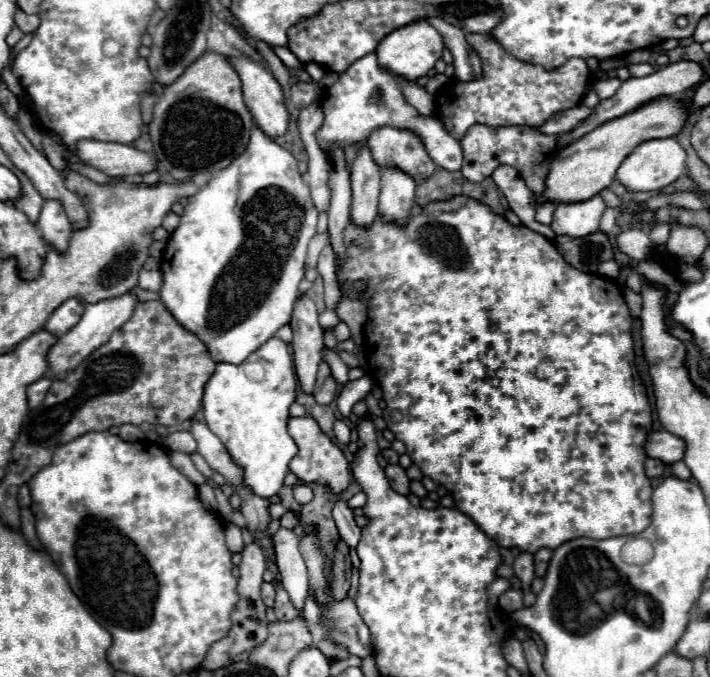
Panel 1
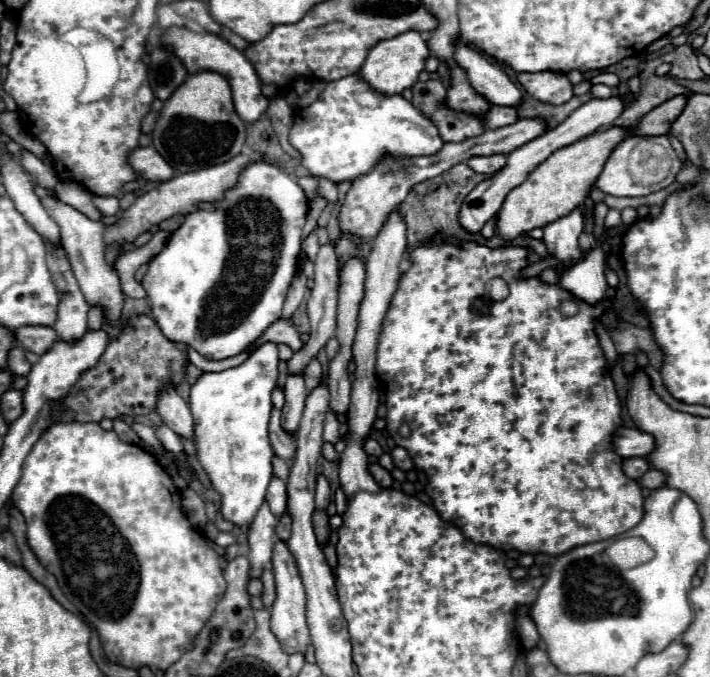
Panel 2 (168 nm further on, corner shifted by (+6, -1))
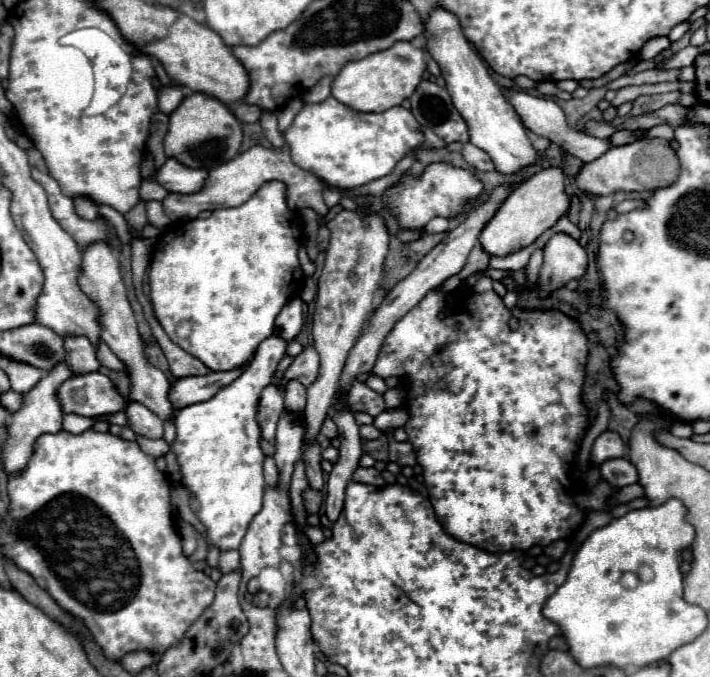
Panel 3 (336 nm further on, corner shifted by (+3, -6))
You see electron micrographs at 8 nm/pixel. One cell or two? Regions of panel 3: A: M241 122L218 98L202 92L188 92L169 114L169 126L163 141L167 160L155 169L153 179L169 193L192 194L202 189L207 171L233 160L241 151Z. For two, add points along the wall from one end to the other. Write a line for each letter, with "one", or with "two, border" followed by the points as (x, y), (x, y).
A: two, border (167, 158), (173, 157), (188, 167), (204, 168), (207, 170)

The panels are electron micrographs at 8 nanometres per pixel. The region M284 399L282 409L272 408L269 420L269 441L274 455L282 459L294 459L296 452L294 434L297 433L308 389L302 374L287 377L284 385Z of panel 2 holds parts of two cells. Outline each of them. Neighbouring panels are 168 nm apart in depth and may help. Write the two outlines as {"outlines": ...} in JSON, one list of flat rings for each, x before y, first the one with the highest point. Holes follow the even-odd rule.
{"outlines":[[[302,374,288,376,287,383,284,386,285,403,280,409,281,425,286,433,294,435,300,425,308,389,305,387,305,380]],[[275,406,272,408,269,420,269,441,271,442,274,455,282,459,294,459,296,452,295,438,286,433,281,425,281,410]]]}

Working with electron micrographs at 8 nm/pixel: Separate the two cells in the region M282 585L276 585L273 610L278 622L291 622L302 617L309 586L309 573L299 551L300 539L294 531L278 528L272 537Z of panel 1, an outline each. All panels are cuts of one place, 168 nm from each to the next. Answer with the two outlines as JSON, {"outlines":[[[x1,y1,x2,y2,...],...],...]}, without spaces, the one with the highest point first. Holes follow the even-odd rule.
{"outlines":[[[281,527,275,531,272,541,277,567,282,576,282,588,286,590,295,608,302,610,310,586,308,568,299,551,300,539,294,531]],[[276,585,276,597,273,610,275,610,275,616,278,622,291,622,302,617,302,610,295,608,295,605,291,602,286,590,282,588,282,585]]]}

